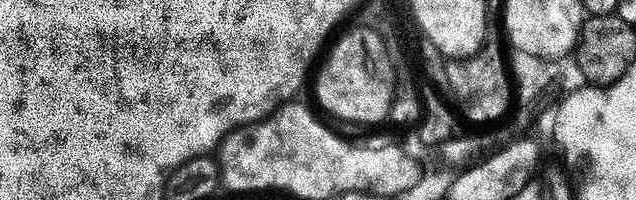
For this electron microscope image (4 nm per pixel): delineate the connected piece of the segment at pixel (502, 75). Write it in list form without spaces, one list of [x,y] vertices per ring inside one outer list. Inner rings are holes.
[[[491,38],[471,56],[463,60],[446,61],[445,84],[451,87],[456,100],[454,103],[457,108],[459,103],[458,111],[461,116],[463,111],[464,118],[472,120],[475,124],[491,124],[494,120],[501,119],[507,111],[511,112],[513,108],[513,77],[509,71],[508,57],[503,57],[504,45],[500,44]]]

